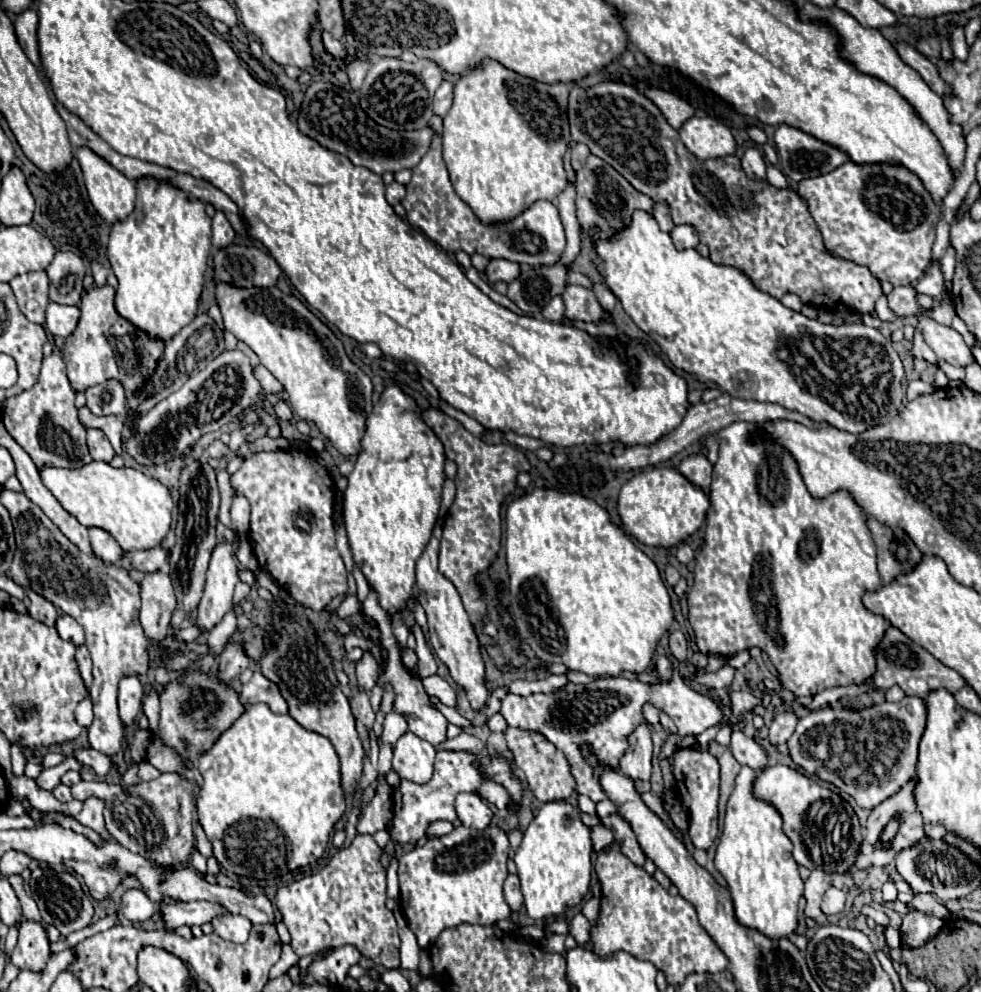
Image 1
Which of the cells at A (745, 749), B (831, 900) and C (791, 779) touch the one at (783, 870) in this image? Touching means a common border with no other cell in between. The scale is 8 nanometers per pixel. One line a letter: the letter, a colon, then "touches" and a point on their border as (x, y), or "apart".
A: touches (749, 766)
B: apart
C: touches (779, 816)

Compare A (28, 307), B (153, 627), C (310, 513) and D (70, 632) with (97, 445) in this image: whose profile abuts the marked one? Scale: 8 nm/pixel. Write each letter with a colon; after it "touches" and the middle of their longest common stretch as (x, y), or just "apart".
A: apart
B: apart
C: apart
D: apart

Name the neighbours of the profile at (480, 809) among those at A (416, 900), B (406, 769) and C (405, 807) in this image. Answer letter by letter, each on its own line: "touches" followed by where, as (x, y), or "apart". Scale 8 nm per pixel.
A: touches (475, 828)
B: apart
C: touches (456, 798)

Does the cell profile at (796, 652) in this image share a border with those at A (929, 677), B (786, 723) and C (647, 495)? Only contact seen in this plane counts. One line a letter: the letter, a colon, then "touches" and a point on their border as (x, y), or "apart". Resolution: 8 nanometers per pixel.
A: touches (876, 655)
B: apart
C: touches (708, 508)

